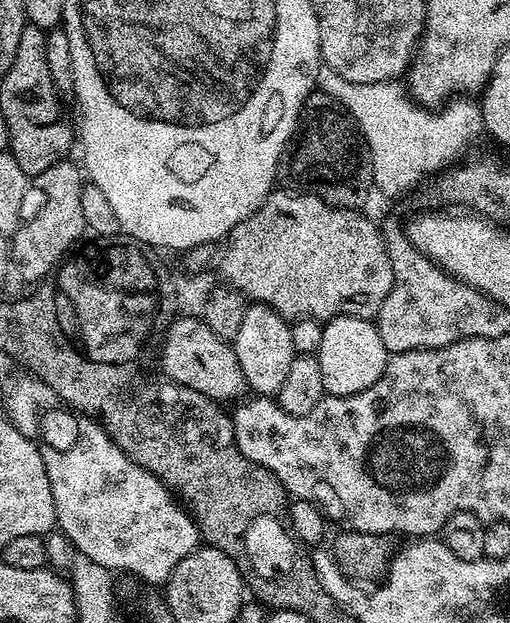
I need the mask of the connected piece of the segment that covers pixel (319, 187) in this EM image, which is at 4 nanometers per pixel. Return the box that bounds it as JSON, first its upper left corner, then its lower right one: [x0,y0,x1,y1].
[278,91,374,209]

